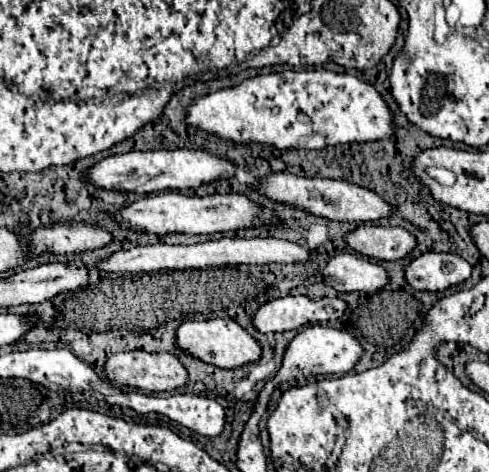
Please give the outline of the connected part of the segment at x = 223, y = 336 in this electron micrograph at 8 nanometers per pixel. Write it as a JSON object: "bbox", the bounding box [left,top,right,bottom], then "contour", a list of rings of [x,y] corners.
{"bbox":[178,318,262,368],"contour":[[[214,318],[214,320],[204,320],[204,322],[184,322],[178,332],[178,348],[190,352],[192,356],[200,358],[202,362],[214,364],[218,368],[240,368],[244,364],[254,364],[262,358],[262,348],[260,344],[232,318]]]}

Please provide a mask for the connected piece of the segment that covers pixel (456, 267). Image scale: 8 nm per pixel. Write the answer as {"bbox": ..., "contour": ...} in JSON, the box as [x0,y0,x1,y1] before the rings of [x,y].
{"bbox":[406,252,472,290],"contour":[[[428,252],[412,260],[406,280],[416,290],[448,290],[470,278],[472,266],[458,254]]]}

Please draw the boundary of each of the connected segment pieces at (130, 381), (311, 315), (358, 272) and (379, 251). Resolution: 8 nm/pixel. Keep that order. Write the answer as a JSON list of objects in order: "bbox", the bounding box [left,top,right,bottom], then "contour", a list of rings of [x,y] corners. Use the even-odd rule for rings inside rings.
[{"bbox":[106,350,188,392],"contour":[[[134,350],[134,352],[120,352],[112,354],[106,360],[106,374],[110,382],[122,384],[122,386],[132,386],[144,392],[170,392],[176,388],[186,386],[188,380],[188,370],[182,366],[176,354],[154,354],[154,352],[144,352],[144,350]]]},{"bbox":[254,296,348,332],"contour":[[[286,296],[264,304],[254,316],[254,326],[260,332],[298,330],[306,324],[338,320],[346,310],[348,304],[342,298],[312,300],[308,296]]]},{"bbox":[322,254,390,292],"contour":[[[340,254],[330,258],[322,270],[324,282],[338,292],[376,292],[390,282],[388,272],[370,260],[354,254]]]},{"bbox":[346,226,416,260],"contour":[[[392,226],[356,228],[354,232],[346,234],[346,242],[356,252],[376,260],[400,260],[416,248],[416,238],[408,230]]]}]

